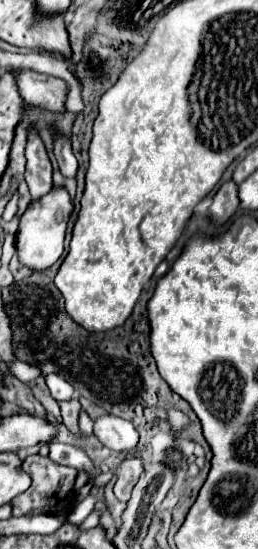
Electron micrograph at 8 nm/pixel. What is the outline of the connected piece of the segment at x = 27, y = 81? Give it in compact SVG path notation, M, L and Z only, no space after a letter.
M21 70L17 84L19 84L21 96L29 104L45 108L49 112L59 112L59 114L63 114L67 110L65 100L67 100L69 86L65 80L47 76L47 74L35 72L35 70L25 70L25 72Z

